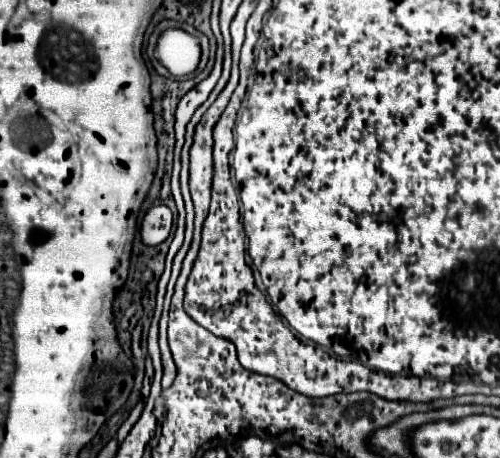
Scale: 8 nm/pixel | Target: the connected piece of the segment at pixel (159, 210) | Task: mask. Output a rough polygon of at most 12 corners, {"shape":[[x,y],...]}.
{"shape":[[152,206],[140,224],[146,246],[158,246],[170,234],[172,212]]}

